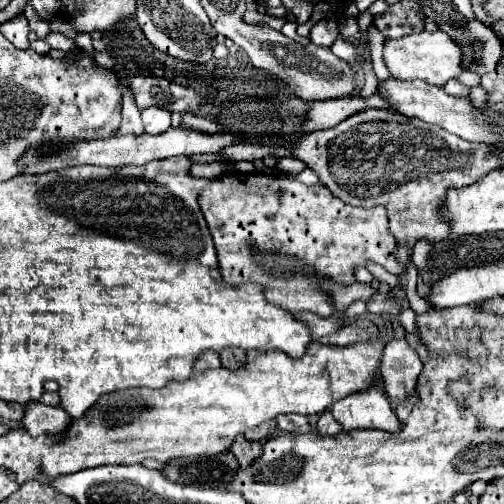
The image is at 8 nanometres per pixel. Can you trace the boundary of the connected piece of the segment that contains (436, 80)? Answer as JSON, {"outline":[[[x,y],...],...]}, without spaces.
{"outline":[[[420,32],[384,42],[384,62],[398,80],[422,80],[432,86],[444,86],[448,80],[458,78],[462,68],[462,50],[446,32]]]}

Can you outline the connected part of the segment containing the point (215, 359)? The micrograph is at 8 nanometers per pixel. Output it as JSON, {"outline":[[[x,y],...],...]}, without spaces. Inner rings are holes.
{"outline":[[[204,352],[200,358],[198,358],[198,364],[194,364],[196,370],[210,370],[210,368],[220,368],[220,356],[218,352]]]}

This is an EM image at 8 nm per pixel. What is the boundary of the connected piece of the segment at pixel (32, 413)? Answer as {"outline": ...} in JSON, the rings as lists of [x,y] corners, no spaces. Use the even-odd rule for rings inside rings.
{"outline":[[[28,404],[26,406],[26,416],[22,420],[24,428],[28,430],[30,436],[40,436],[40,434],[62,434],[68,430],[72,418],[66,410],[46,406],[46,404]]]}

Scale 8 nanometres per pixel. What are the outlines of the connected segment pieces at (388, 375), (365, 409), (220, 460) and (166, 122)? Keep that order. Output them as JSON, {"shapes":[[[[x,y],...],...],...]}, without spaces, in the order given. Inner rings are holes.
{"shapes":[[[[390,340],[384,348],[380,372],[384,378],[384,390],[392,402],[418,400],[416,380],[422,370],[422,360],[408,346],[406,340]]],[[[376,388],[346,396],[346,400],[338,400],[338,404],[332,408],[332,414],[347,432],[376,429],[395,433],[402,426],[390,406],[390,400]]],[[[222,452],[218,456],[190,458],[190,460],[170,460],[162,468],[162,474],[178,484],[196,486],[226,486],[238,472],[238,460],[232,452]]],[[[154,106],[146,108],[142,112],[142,122],[144,122],[146,134],[162,134],[162,132],[166,132],[170,128],[170,118],[172,118],[172,114],[162,110],[162,108],[154,108]]]]}

